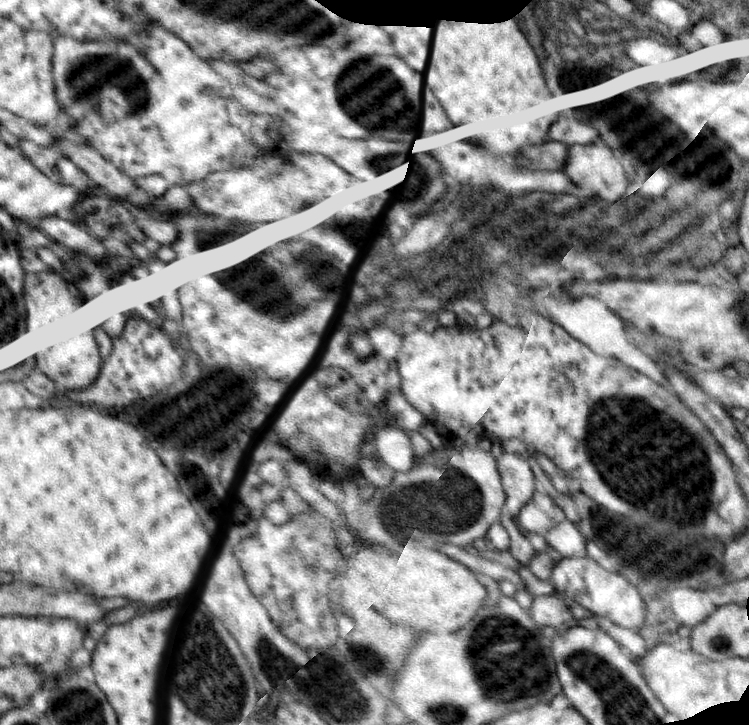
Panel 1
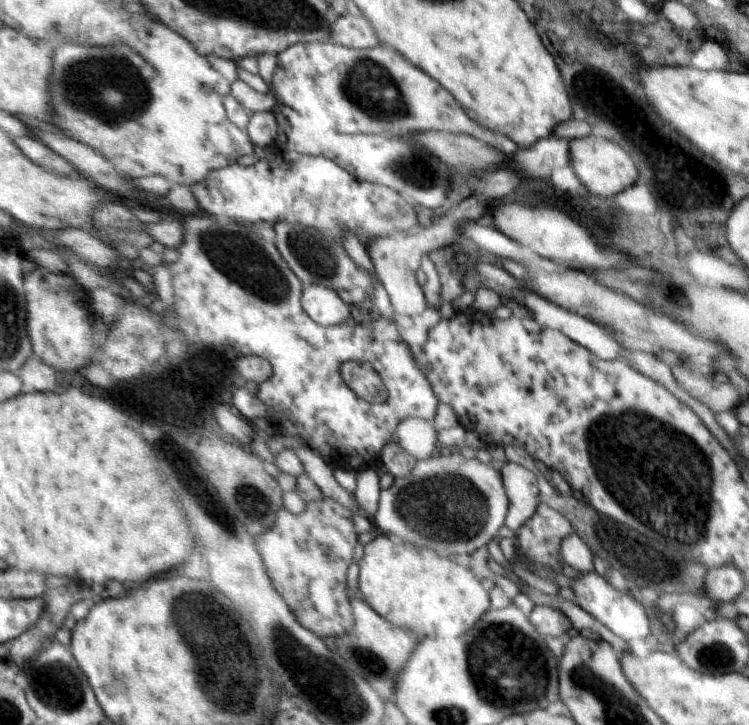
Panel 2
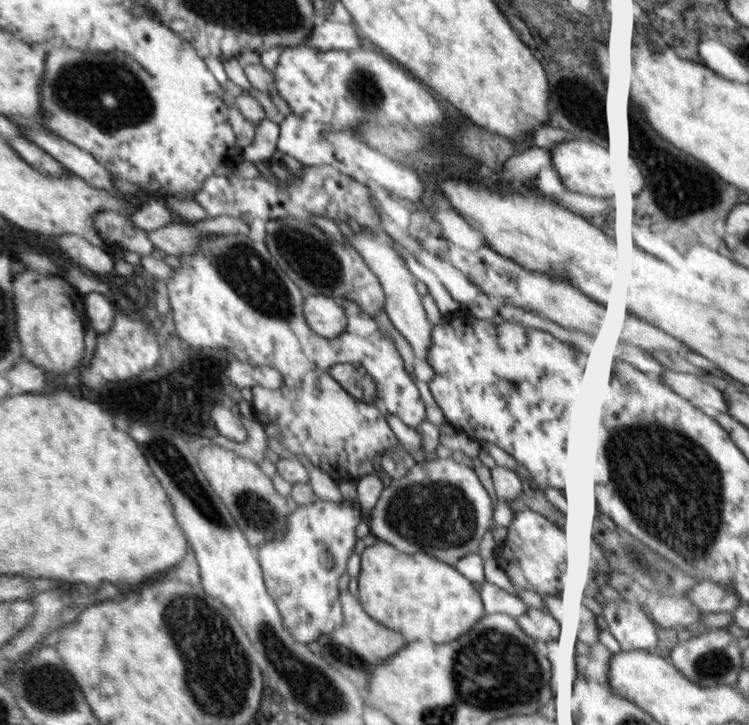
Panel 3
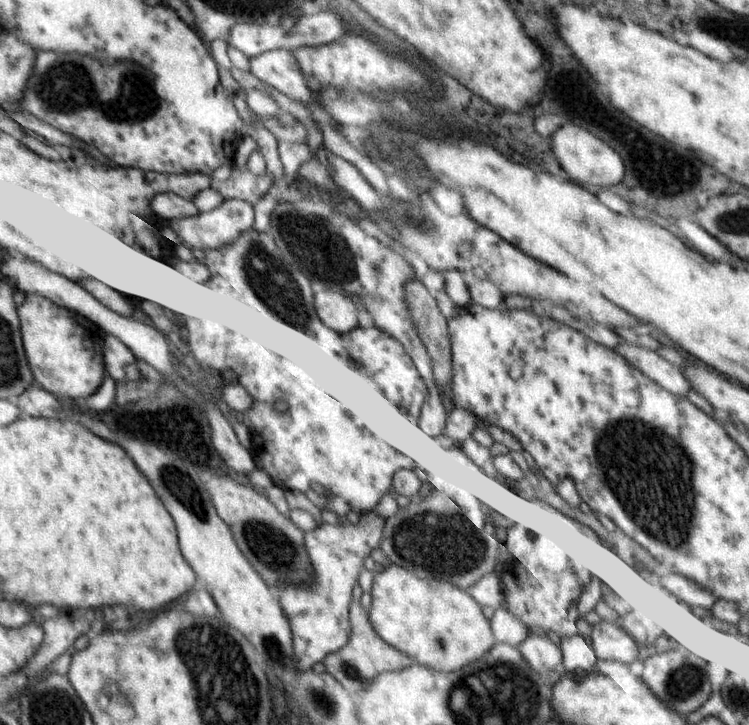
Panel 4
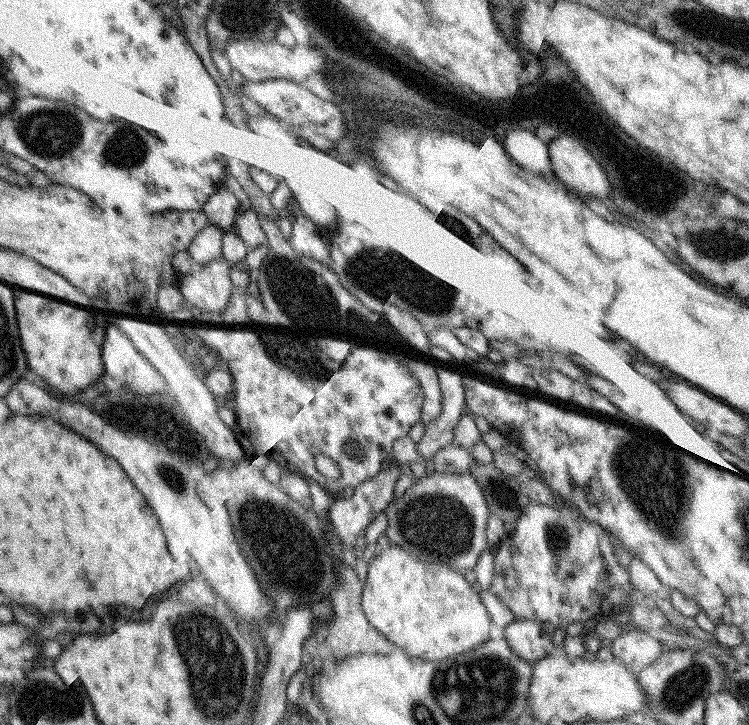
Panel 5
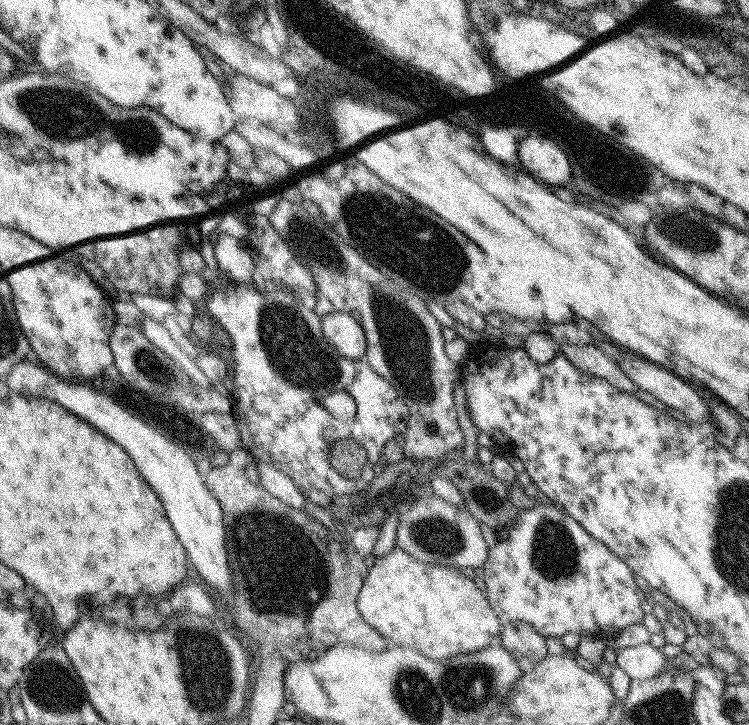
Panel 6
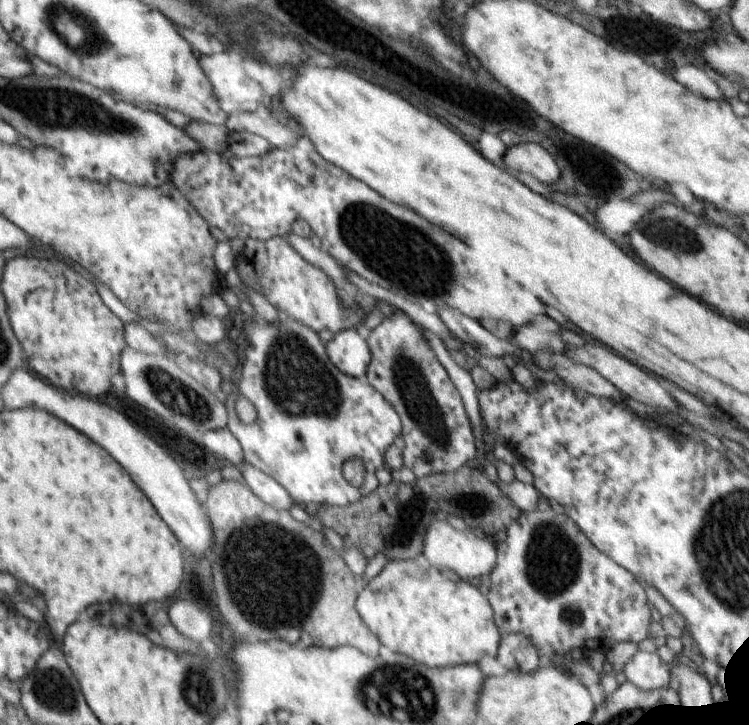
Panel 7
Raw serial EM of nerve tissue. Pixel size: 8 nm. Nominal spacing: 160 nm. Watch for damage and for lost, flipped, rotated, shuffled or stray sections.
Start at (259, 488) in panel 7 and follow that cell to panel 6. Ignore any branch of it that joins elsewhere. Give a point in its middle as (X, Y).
(274, 482)

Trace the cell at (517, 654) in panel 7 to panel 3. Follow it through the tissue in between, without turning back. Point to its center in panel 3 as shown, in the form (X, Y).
(539, 625)

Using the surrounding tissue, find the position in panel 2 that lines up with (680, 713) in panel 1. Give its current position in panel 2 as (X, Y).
(676, 718)

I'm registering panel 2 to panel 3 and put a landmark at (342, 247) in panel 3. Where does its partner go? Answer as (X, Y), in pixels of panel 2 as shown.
(351, 247)

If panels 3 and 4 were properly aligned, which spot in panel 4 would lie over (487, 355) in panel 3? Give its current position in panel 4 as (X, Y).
(497, 338)

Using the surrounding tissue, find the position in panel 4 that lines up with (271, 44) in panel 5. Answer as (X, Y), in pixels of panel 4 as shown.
(269, 22)

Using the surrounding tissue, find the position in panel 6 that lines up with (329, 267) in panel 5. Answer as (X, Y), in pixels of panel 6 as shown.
(341, 217)

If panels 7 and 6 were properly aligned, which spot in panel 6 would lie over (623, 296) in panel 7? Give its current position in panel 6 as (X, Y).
(620, 289)

